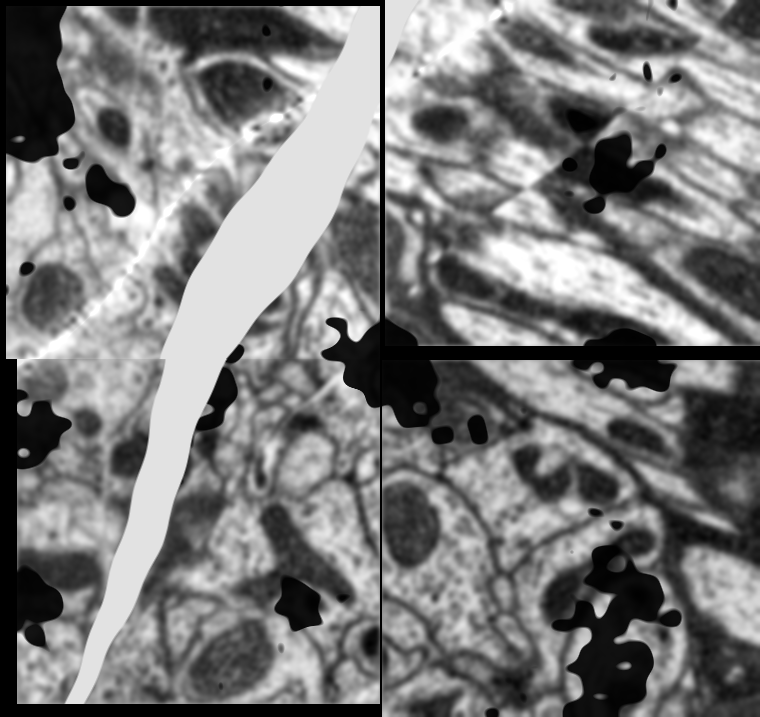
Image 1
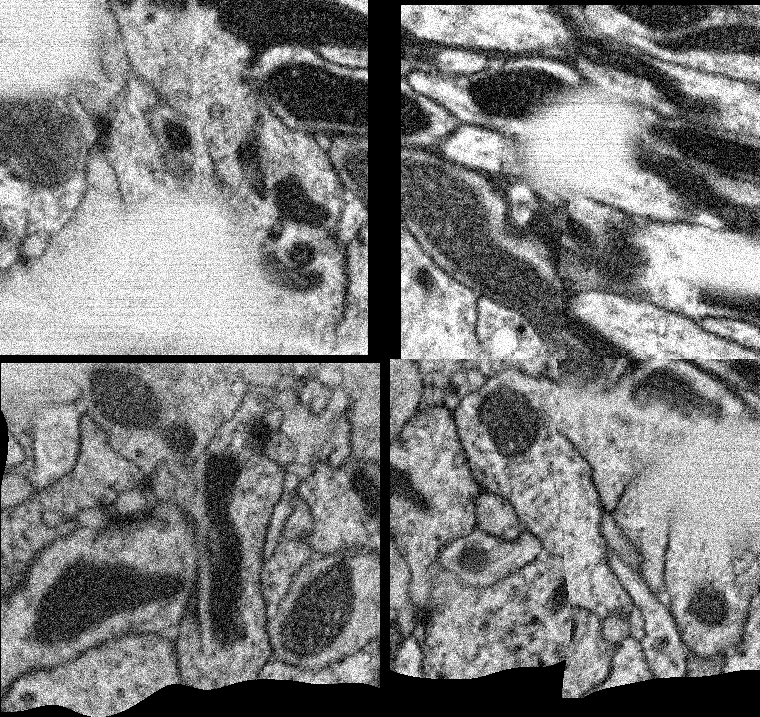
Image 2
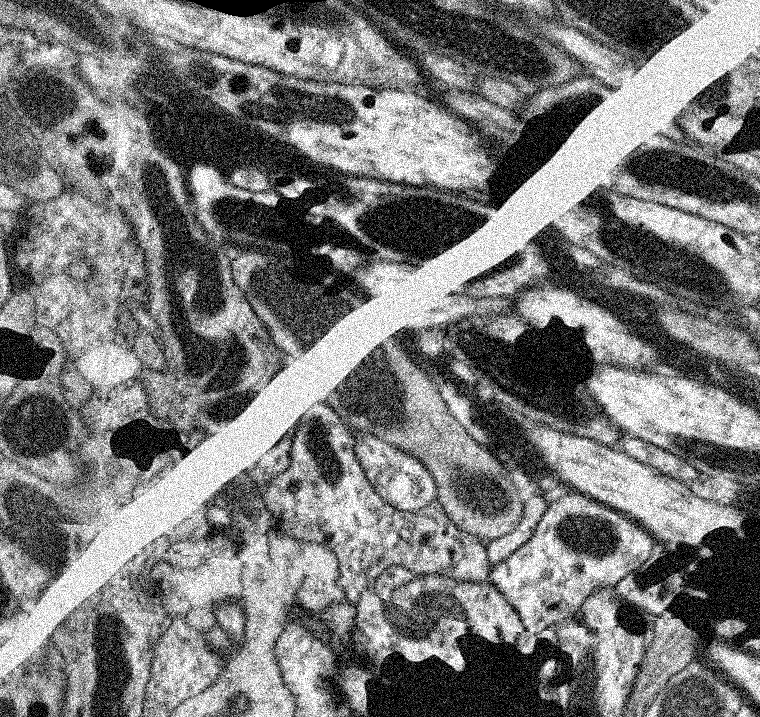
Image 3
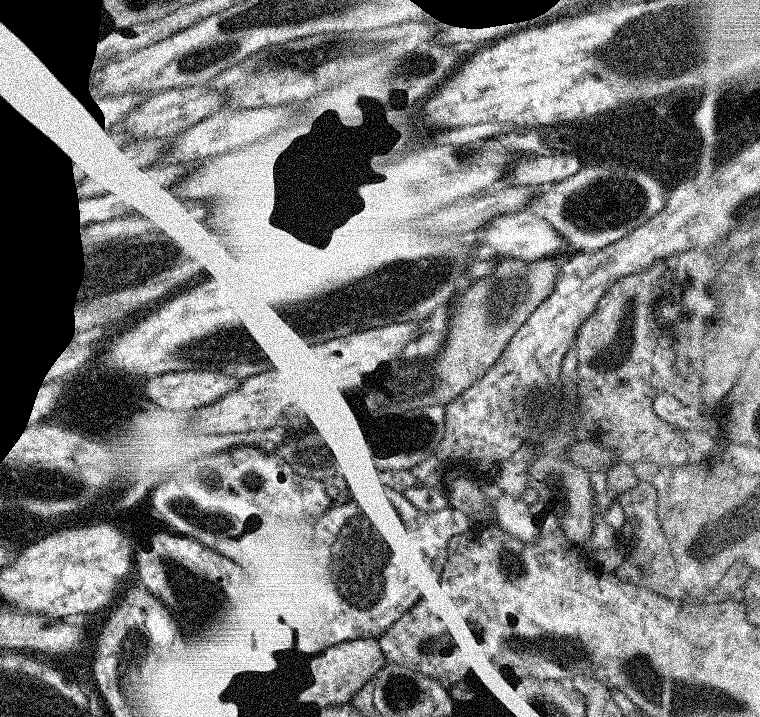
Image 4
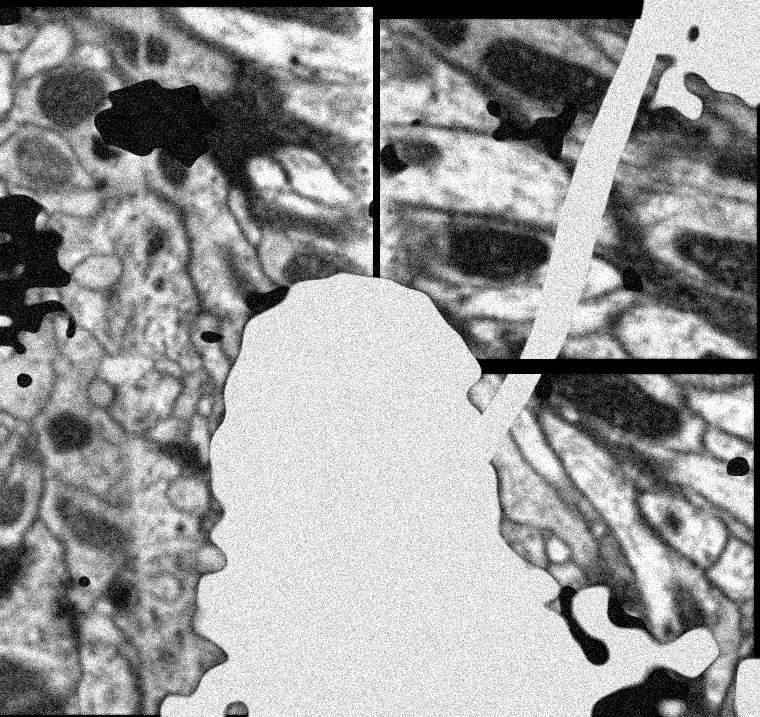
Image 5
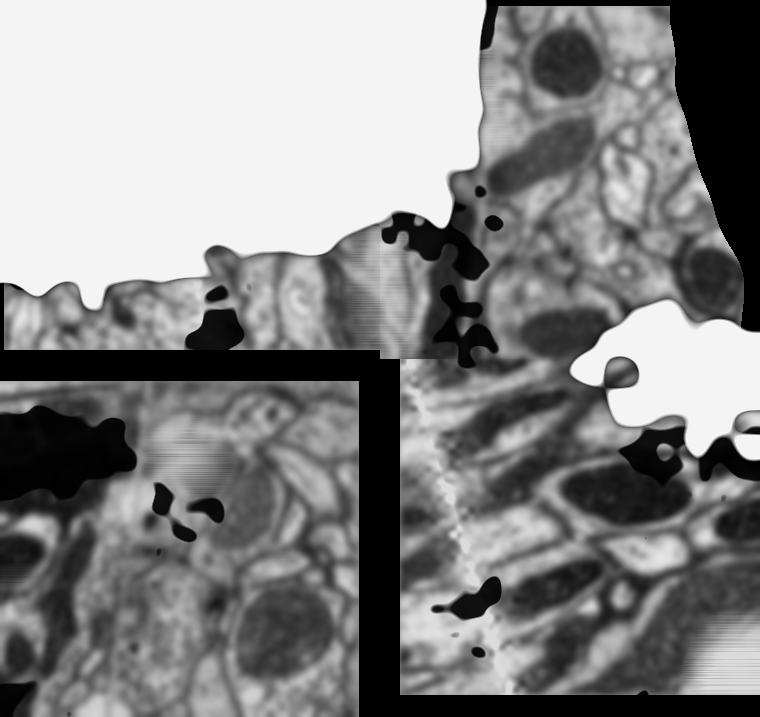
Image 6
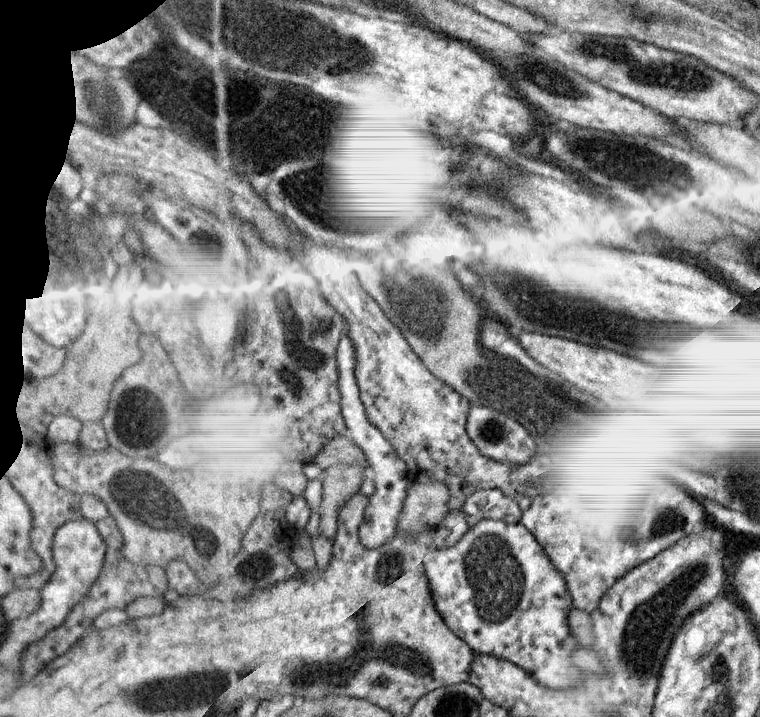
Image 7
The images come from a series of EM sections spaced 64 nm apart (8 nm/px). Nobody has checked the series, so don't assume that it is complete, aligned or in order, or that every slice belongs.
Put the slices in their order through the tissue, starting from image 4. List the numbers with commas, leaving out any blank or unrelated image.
4, 7, 1, 2, 6, 3, 5

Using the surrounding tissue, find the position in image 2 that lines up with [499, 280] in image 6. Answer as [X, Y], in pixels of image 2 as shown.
[175, 539]

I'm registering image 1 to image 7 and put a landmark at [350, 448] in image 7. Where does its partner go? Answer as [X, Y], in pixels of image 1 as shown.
[289, 366]

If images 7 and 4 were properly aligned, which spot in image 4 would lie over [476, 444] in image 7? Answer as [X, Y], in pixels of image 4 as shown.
[433, 444]

